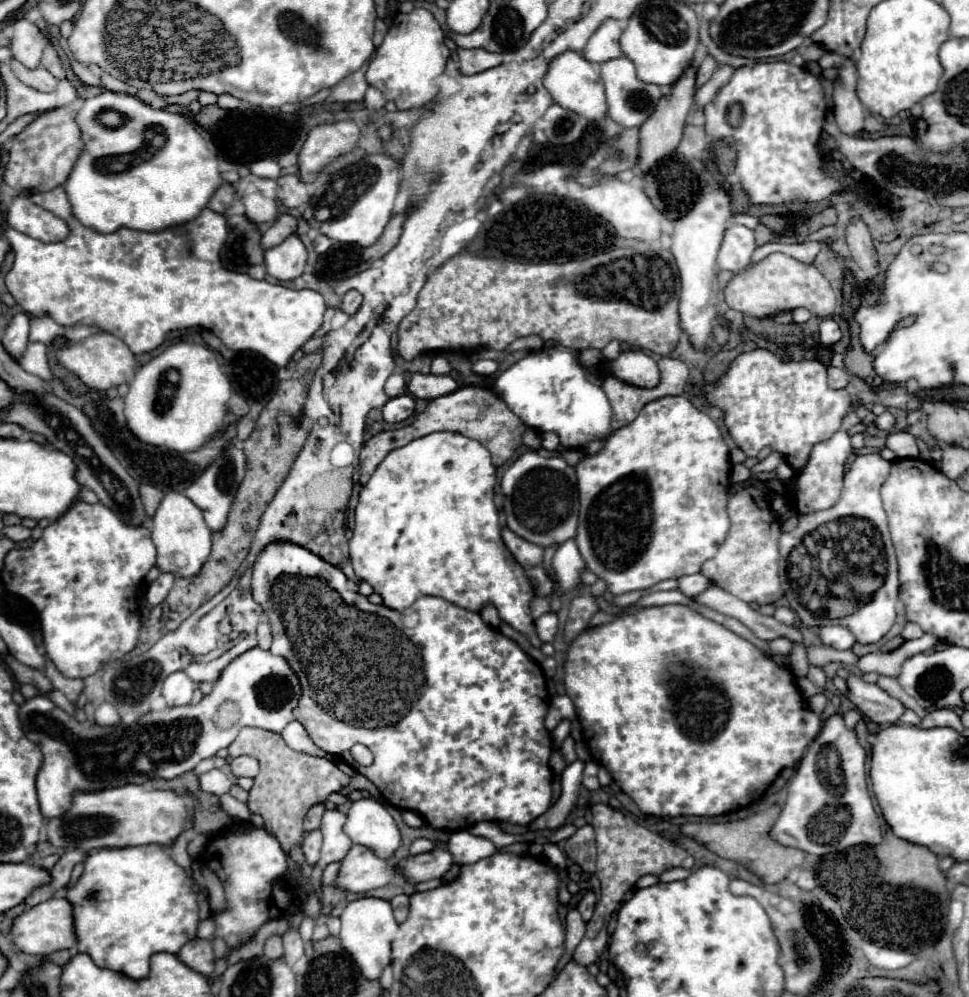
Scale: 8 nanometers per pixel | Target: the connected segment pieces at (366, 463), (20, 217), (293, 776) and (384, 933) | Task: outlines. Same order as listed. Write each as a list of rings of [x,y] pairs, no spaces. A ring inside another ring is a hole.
[[[461,387],[451,395],[443,395],[433,399],[427,409],[423,413],[417,415],[417,419],[401,429],[393,429],[393,431],[381,431],[379,435],[371,437],[365,447],[361,449],[361,485],[365,485],[369,481],[369,477],[373,475],[373,471],[377,469],[377,465],[387,457],[389,451],[399,449],[407,443],[411,443],[413,439],[425,437],[429,433],[437,433],[437,431],[453,431],[453,433],[461,433],[469,439],[477,439],[481,445],[485,445],[491,453],[493,465],[503,465],[513,451],[517,449],[517,445],[521,443],[521,435],[527,429],[527,425],[513,415],[507,405],[489,389],[481,389],[481,387]]]
[[[21,195],[21,197],[15,197],[11,207],[9,207],[9,215],[7,215],[7,223],[29,235],[29,237],[35,237],[39,241],[61,241],[67,237],[69,229],[67,225],[51,215],[49,211],[41,209],[39,205],[31,203],[31,199],[27,195]]]
[[[243,727],[227,751],[231,757],[251,755],[259,761],[261,771],[249,791],[247,805],[251,813],[259,813],[265,819],[265,827],[277,835],[285,851],[303,841],[303,819],[309,807],[315,803],[325,803],[329,793],[341,791],[349,783],[349,775],[345,775],[333,761],[295,751],[287,747],[279,733],[267,729]]]
[[[361,897],[351,901],[343,909],[339,941],[343,943],[343,949],[355,959],[363,975],[367,975],[367,979],[379,979],[383,969],[391,963],[391,941],[397,929],[399,925],[393,917],[393,909],[389,901],[375,897]]]

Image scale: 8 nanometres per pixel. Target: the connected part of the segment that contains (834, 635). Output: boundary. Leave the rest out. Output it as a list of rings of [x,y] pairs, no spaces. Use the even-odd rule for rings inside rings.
[[[823,627],[819,629],[819,637],[823,645],[835,647],[835,649],[851,649],[857,643],[855,635],[845,627]]]

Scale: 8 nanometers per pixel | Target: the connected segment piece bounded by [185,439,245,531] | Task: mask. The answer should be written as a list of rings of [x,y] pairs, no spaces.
[[[233,439],[223,451],[219,451],[217,459],[185,489],[185,495],[203,511],[205,523],[209,525],[211,531],[221,531],[223,523],[227,523],[229,505],[235,497],[239,483],[243,481],[243,475],[245,475],[245,453],[243,453],[241,443]]]

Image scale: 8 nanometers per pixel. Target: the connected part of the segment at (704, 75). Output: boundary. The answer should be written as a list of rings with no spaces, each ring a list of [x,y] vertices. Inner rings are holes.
[[[707,55],[707,57],[703,59],[703,63],[699,65],[699,71],[697,71],[697,87],[705,85],[715,71],[717,71],[717,61],[715,61],[711,55]]]

